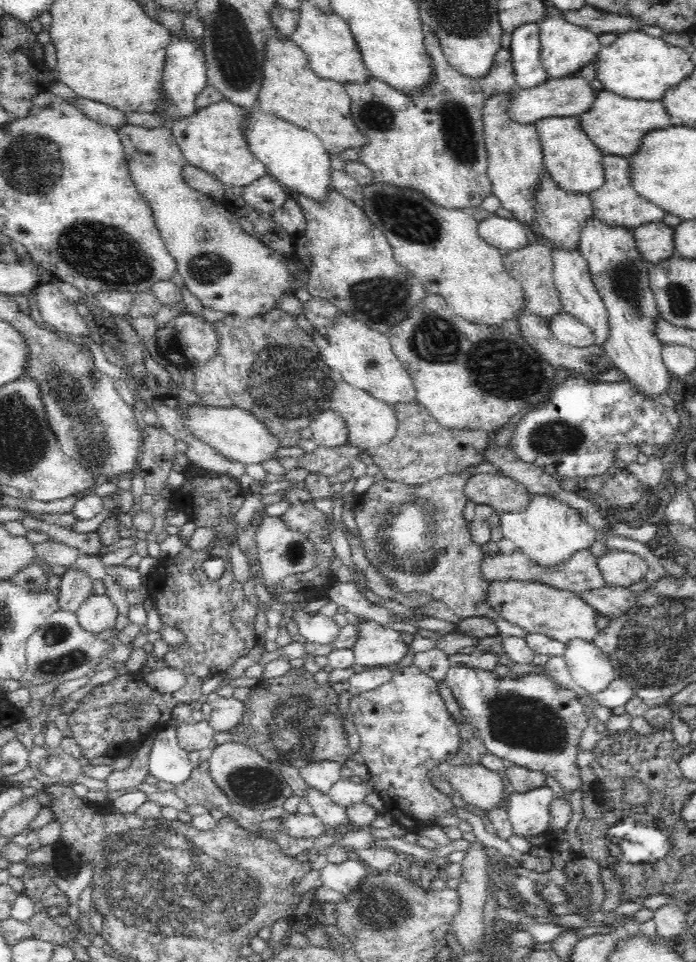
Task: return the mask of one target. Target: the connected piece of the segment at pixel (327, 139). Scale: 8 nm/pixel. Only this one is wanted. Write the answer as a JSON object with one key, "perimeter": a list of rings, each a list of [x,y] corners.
{"perimeter":[[[267,37],[264,41],[264,56],[262,68],[262,84],[258,94],[258,107],[266,112],[280,116],[304,130],[314,133],[323,143],[330,155],[339,154],[345,150],[358,148],[366,144],[362,131],[358,130],[351,118],[351,98],[345,89],[344,83],[335,80],[326,80],[318,76],[307,62],[307,56],[289,37]]]}

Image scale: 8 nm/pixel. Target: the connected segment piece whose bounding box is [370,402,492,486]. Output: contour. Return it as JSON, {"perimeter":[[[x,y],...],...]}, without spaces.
{"perimeter":[[[396,403],[393,407],[399,423],[396,435],[390,442],[370,452],[373,463],[380,467],[382,478],[418,486],[448,474],[456,474],[464,468],[478,466],[484,461],[484,450],[492,437],[485,431],[444,428],[420,403]]]}

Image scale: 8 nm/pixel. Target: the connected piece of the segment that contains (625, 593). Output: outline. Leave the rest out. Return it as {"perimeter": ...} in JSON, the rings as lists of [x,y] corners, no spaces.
{"perimeter":[[[603,585],[602,588],[587,589],[578,593],[583,602],[594,608],[598,615],[614,618],[622,616],[634,607],[638,594],[628,588]]]}

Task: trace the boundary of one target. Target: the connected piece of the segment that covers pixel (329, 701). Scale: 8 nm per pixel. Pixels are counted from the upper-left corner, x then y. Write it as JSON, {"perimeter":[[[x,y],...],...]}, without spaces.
{"perimeter":[[[290,668],[283,676],[260,680],[243,702],[242,721],[229,730],[232,742],[249,746],[269,762],[278,760],[298,769],[318,760],[332,760],[341,766],[350,760],[352,748],[342,726],[336,690],[320,686],[303,668]]]}

